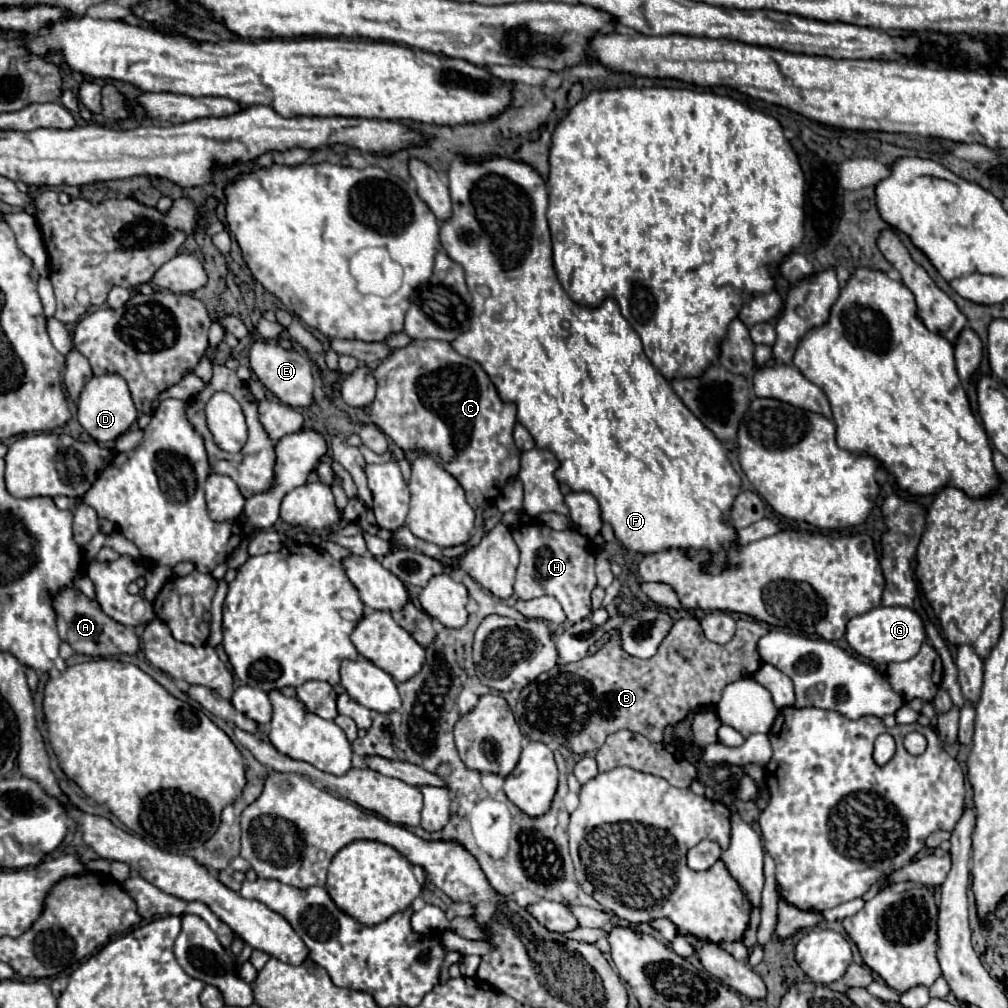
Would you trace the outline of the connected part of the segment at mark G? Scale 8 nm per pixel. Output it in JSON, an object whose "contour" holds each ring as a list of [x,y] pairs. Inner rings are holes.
{"contour":[[[876,607],[864,615],[852,617],[846,623],[846,633],[844,633],[846,643],[850,649],[864,659],[870,659],[876,665],[888,665],[894,661],[908,661],[914,657],[920,649],[920,645],[926,639],[924,625],[920,617],[906,607]]]}

